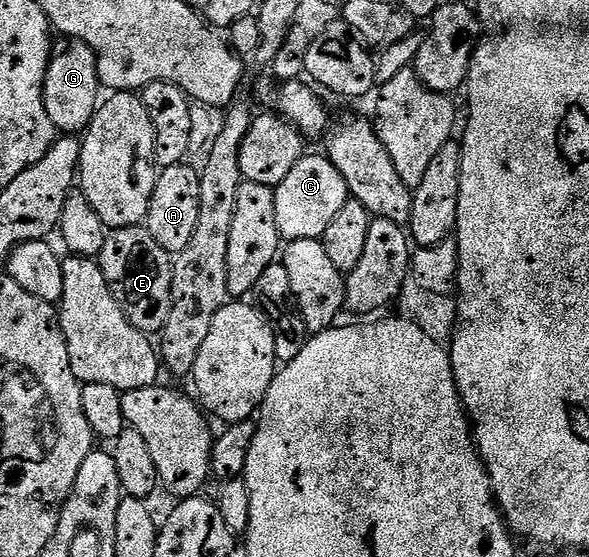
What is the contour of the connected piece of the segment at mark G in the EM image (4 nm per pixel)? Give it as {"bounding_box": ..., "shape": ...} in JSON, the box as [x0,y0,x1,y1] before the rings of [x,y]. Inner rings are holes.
{"bounding_box":[43,38,101,133],"shape":[[[59,38],[54,41],[53,48],[55,53],[47,67],[43,83],[45,114],[49,114],[49,122],[53,122],[56,133],[86,133],[101,103],[99,59],[94,50],[80,40]]]}

